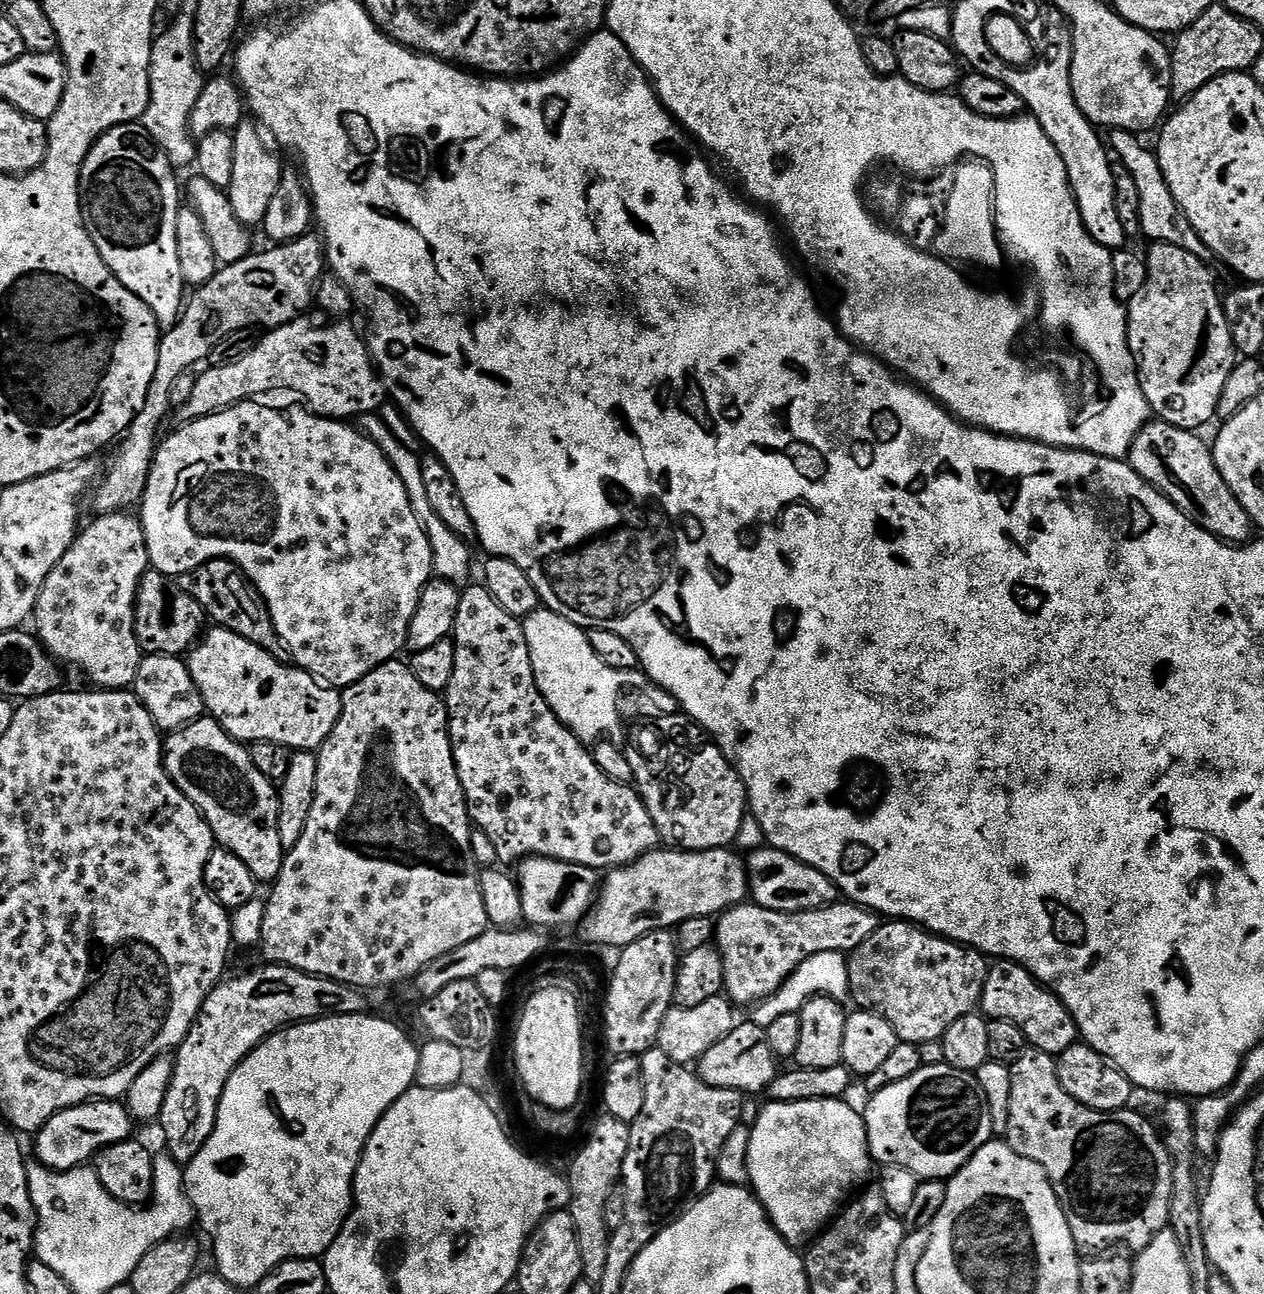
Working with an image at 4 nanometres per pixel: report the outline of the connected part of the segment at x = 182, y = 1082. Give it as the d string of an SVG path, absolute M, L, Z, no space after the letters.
M268 962L263 966L265 968L256 968L253 972L242 973L241 976L229 975L221 979L205 998L186 1038L179 1048L175 1049L172 1077L166 1090L166 1102L162 1102L158 1127L164 1131L164 1140L168 1143L167 1155L171 1156L177 1165L188 1165L198 1150L202 1150L216 1125L218 1106L230 1074L263 1040L290 1024L300 1024L304 1020L320 1020L324 1016L358 1016L367 1009L364 1007L368 1004L369 993L363 988L355 988L325 976L315 976L297 968L288 968L284 964Z

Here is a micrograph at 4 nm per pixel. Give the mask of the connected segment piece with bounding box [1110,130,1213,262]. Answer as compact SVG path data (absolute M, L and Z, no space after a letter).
M1119 130L1113 131L1110 136L1110 148L1111 151L1114 153L1115 159L1126 166L1126 170L1130 170L1130 174L1134 178L1134 186L1138 186L1138 214L1140 215L1140 230L1141 233L1146 237L1149 236L1149 241L1158 243L1158 244L1173 244L1174 246L1178 246L1182 250L1186 250L1190 254L1194 254L1199 260L1208 262L1213 259L1212 251L1206 247L1206 245L1202 242L1202 238L1198 238L1198 234L1194 230L1194 226L1190 226L1190 218L1186 218L1186 214L1181 208L1178 206L1178 202L1174 202L1174 194L1170 194L1170 186L1166 186L1166 174L1162 174L1162 166L1158 162L1158 158L1156 157L1155 151L1151 147L1148 148L1146 145L1143 144L1141 137L1137 135L1135 132L1121 132Z

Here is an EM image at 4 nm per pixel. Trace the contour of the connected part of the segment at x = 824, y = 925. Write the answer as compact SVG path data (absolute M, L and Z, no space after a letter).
M754 902L735 904L715 921L714 944L720 950L724 967L724 992L733 1005L754 1006L766 997L773 996L806 958L827 952L850 954L855 948L862 946L862 942L866 942L866 938L870 938L870 934L874 934L874 930L878 930L881 923L881 917L877 913L851 902L827 904L825 908L815 908L805 912L766 910Z

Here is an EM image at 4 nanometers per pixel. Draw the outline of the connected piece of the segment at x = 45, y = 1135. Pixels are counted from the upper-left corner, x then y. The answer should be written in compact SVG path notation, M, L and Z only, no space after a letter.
M88 1100L85 1104L75 1104L56 1112L39 1132L35 1133L36 1156L54 1172L65 1172L71 1168L87 1165L101 1148L107 1144L117 1144L133 1135L134 1121L127 1107L120 1100Z

